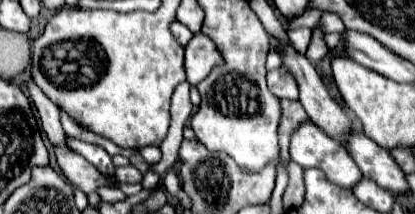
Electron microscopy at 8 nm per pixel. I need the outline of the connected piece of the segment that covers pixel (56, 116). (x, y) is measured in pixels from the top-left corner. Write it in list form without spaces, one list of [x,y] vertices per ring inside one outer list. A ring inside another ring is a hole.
[[[29,81],[29,95],[31,95],[33,103],[35,103],[35,109],[37,109],[39,117],[41,117],[41,125],[43,125],[49,141],[59,149],[71,149],[69,143],[67,143],[67,135],[65,135],[65,131],[61,127],[59,107],[55,103],[51,103],[45,97],[45,93],[33,81]]]

